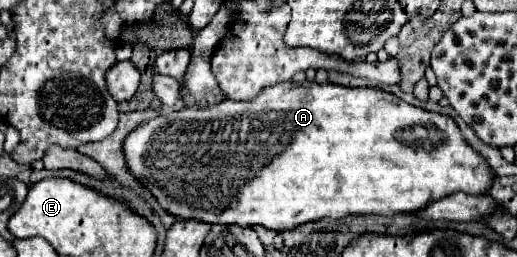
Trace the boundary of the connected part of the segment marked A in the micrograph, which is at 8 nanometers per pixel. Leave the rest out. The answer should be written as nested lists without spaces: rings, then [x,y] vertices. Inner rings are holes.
[[[310,80],[304,82],[284,82],[276,86],[262,88],[262,92],[254,100],[228,100],[224,98],[218,104],[198,108],[198,106],[188,106],[180,108],[170,114],[160,114],[152,120],[142,122],[136,126],[122,142],[122,154],[128,164],[130,174],[150,190],[150,194],[160,202],[160,206],[176,216],[178,220],[198,220],[198,222],[208,222],[208,224],[236,224],[236,226],[264,226],[270,230],[292,230],[296,226],[302,226],[306,222],[316,222],[322,218],[344,218],[350,214],[382,214],[382,216],[392,216],[392,214],[410,214],[416,210],[422,210],[428,206],[428,202],[436,202],[436,198],[444,198],[456,190],[468,192],[468,194],[484,194],[490,184],[492,184],[492,170],[484,166],[484,158],[480,158],[472,146],[468,146],[456,126],[456,122],[450,116],[440,116],[434,112],[426,112],[422,108],[414,108],[406,104],[404,100],[396,98],[390,92],[384,92],[380,88],[350,88],[350,86],[340,86],[340,84],[316,84]]]

